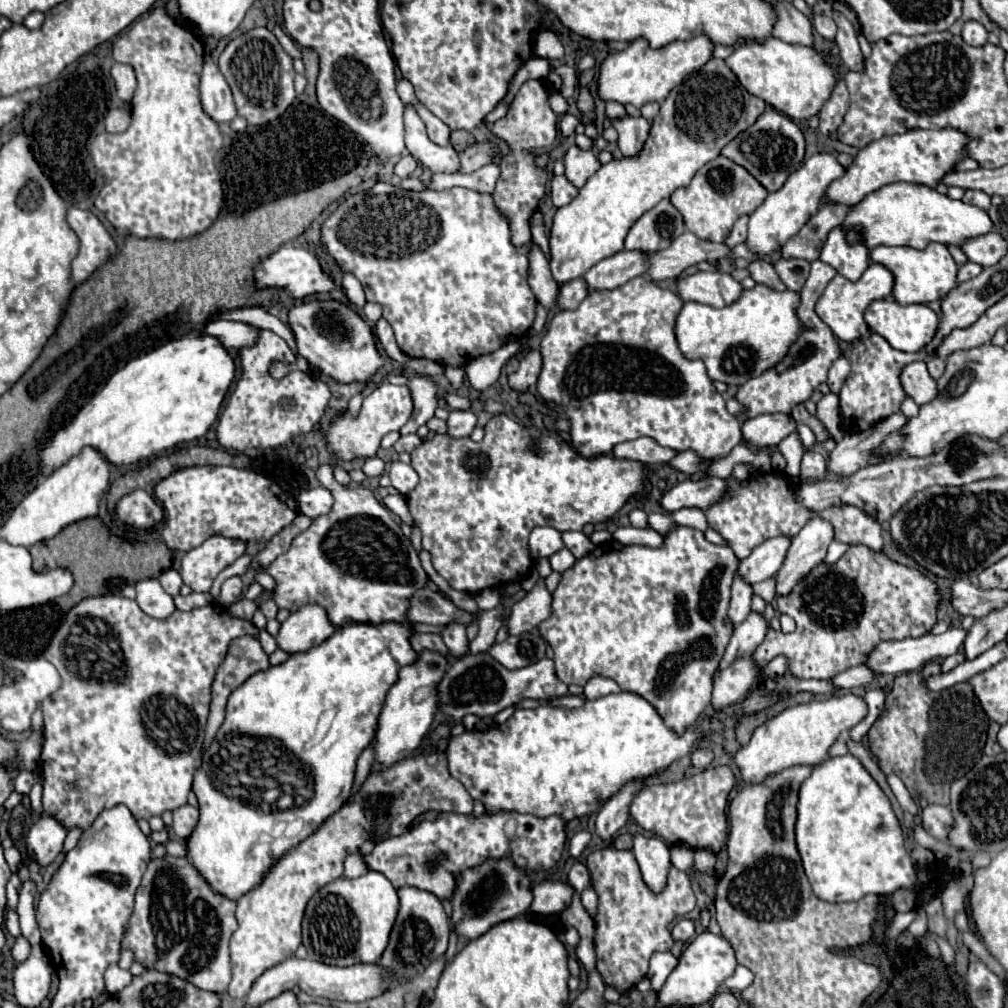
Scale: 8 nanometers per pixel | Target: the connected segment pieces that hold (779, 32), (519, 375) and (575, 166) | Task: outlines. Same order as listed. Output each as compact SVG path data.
M776 2L774 8L778 12L778 20L774 26L774 38L780 38L788 44L814 46L812 22L800 10L796 10L790 2Z
M530 350L530 352L520 360L518 370L508 376L510 388L516 390L516 392L528 390L530 386L536 384L540 370L542 370L542 356L540 356L538 350Z
M570 146L564 156L564 166L566 166L566 178L576 188L582 188L586 180L600 168L600 162L592 150L584 152L578 146Z

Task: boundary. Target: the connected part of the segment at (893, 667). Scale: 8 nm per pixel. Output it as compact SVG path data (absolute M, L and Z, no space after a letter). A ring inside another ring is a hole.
M950 628L950 630L946 630L940 636L926 634L922 638L886 640L886 642L880 642L874 650L870 650L870 654L866 654L866 662L864 664L872 672L878 672L878 674L904 674L904 672L914 672L914 670L922 668L932 658L938 658L938 656L946 658L946 656L956 654L958 648L960 648L960 644L964 642L964 638L966 638L966 630L962 630L962 628Z

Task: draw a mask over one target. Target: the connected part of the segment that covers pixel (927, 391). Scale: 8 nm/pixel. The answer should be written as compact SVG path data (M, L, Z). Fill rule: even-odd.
M916 360L906 364L900 370L900 382L904 392L916 402L916 404L926 404L938 396L936 380L928 374L926 362Z

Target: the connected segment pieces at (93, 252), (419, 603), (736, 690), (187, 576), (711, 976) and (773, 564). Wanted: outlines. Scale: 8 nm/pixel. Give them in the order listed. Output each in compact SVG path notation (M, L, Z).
M70 208L68 224L80 238L80 252L72 262L72 280L82 284L116 252L116 242L100 218L90 210Z
M422 588L412 594L406 616L414 624L432 624L432 626L444 626L454 620L458 620L462 624L472 622L472 616L468 612L460 610L450 600L442 598L440 594L432 592L430 588Z
M752 656L738 658L732 666L722 670L714 678L714 690L712 690L712 706L714 708L724 708L738 698L742 698L748 688L760 678L758 668L752 662Z
M210 536L182 558L180 576L194 592L208 592L214 578L246 552L246 542L224 536Z
M704 930L700 932L684 950L682 950L682 956L680 956L680 962L678 966L674 968L674 972L668 976L664 988L658 992L658 998L664 1006L674 1006L674 1004L680 1004L680 1006L698 1006L702 1002L708 1002L718 986L734 974L736 970L736 956L734 956L734 948L732 944L720 936L720 934L714 934L710 930Z
M778 536L762 542L752 550L748 558L738 562L736 576L740 576L744 582L750 582L750 584L772 578L780 570L788 548L790 548L788 536Z

